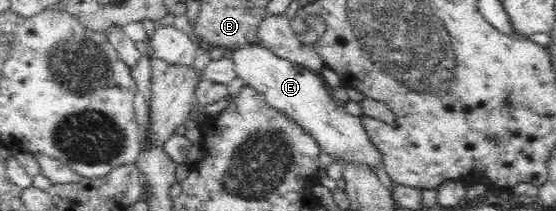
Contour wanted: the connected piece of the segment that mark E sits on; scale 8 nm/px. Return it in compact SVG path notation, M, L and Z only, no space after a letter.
M259 43L235 49L233 62L237 78L258 91L266 99L267 105L286 114L295 124L306 130L318 142L319 149L331 155L334 161L345 159L359 166L367 166L373 172L383 164L382 153L362 126L364 116L347 113L342 103L335 105L335 101L329 97L324 79L319 79L312 71L307 71L298 64L278 57L266 47L259 47Z

